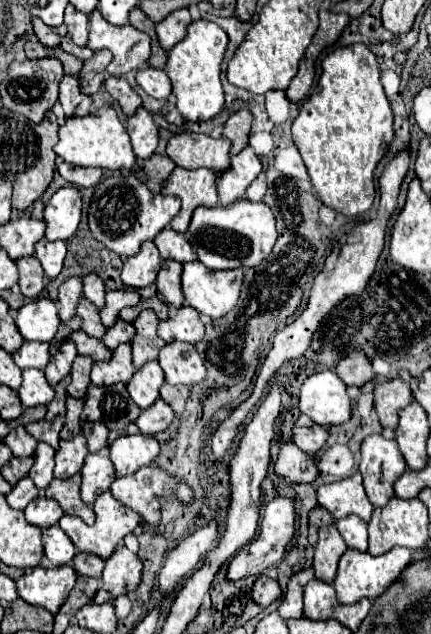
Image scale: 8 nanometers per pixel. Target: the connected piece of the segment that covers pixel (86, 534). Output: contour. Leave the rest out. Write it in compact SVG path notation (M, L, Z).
M109 490L103 492L103 494L95 500L93 510L95 510L95 516L97 516L97 520L95 520L93 526L87 526L87 524L85 524L81 518L77 518L77 516L63 516L63 518L59 520L59 526L61 526L61 530L73 540L73 544L75 544L75 548L77 548L79 552L91 552L91 554L97 554L99 558L107 560L107 558L115 552L115 548L119 546L119 542L121 542L127 534L131 534L131 532L141 524L141 516L139 516L137 512L133 512L131 508L125 508L123 504L119 504Z

